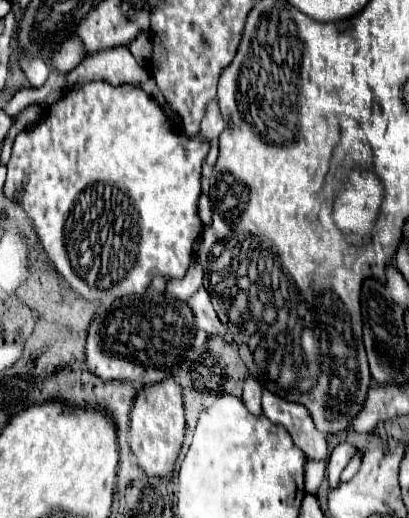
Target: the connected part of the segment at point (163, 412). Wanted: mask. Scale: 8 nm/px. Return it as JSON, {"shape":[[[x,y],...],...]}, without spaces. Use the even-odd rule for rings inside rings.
{"shape":[[[174,378],[140,388],[130,412],[130,448],[136,456],[138,466],[148,476],[170,476],[184,444],[184,426],[186,420],[182,406],[182,388],[174,382]]]}

